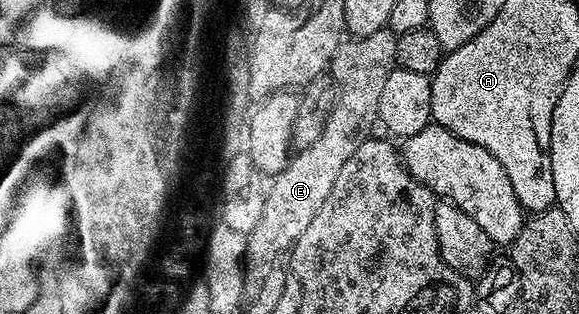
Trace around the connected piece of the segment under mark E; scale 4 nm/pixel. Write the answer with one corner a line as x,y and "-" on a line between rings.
385,27
376,30
376,34
347,39
339,46
328,72
335,85
342,84
342,89
339,92
337,89
323,133
312,146
291,155
285,170
273,179
266,194
264,215
256,230
246,237
246,257
242,260
242,269
247,297
260,294
260,286
264,286
268,274
280,267
300,234
308,230
308,222
316,218
316,210
320,210
328,194
332,194
332,182
336,182
340,170
344,170
344,162
352,158
352,154
356,154
358,147
371,135
370,127
379,123
380,94
388,74
396,67
397,41
398,37

